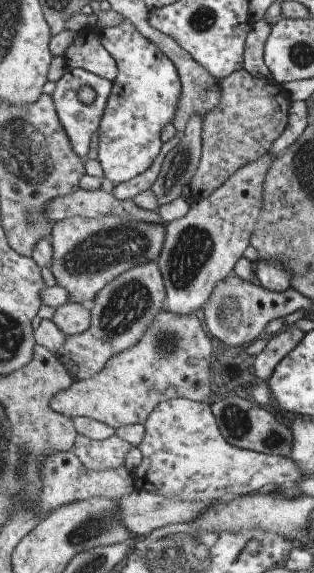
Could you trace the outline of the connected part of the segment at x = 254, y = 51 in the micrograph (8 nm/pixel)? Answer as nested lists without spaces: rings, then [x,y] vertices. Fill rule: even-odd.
[[[264,18],[252,24],[252,28],[247,32],[244,41],[241,69],[254,77],[258,77],[261,81],[266,81],[270,87],[275,87],[275,81],[263,60],[264,41],[266,41],[270,29],[271,24]]]

